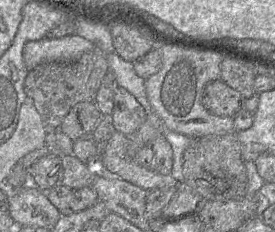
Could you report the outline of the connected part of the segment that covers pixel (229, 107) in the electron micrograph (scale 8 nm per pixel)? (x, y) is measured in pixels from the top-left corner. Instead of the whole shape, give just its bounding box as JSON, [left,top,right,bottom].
[201,79,245,117]

